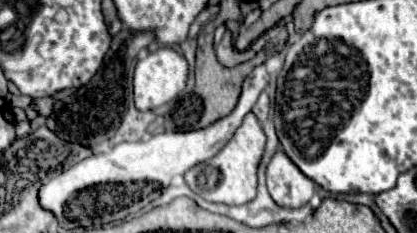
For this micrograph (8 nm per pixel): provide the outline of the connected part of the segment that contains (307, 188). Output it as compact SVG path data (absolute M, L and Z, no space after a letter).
M281 147L271 157L265 175L271 197L283 207L301 207L315 193L315 183L311 183L311 179L283 155Z

